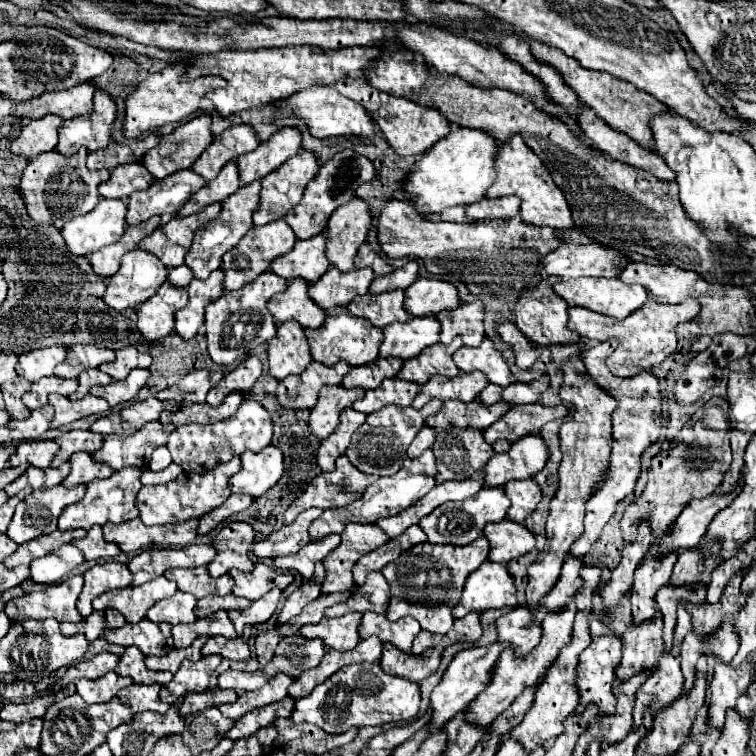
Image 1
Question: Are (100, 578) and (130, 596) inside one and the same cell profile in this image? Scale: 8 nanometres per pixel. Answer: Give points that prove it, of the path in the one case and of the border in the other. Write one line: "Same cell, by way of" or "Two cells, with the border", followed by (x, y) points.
Two cells, with the border (94, 611), (94, 608), (92, 607), (92, 601), (95, 598), (98, 598), (100, 595), (106, 594), (108, 591), (124, 589), (124, 587), (130, 586)

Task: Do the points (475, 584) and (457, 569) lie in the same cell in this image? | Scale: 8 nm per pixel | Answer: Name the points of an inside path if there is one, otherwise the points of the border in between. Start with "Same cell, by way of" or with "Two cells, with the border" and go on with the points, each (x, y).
Two cells, with the border (455, 620), (452, 611), (462, 596), (462, 589), (468, 575), (473, 574), (474, 571), (478, 570), (478, 567), (482, 566), (482, 563), (488, 560)

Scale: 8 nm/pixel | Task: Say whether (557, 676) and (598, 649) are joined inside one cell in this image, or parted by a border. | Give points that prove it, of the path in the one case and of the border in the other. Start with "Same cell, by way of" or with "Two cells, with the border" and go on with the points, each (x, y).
Two cells, with the border (575, 714), (576, 707), (580, 702), (580, 694), (576, 683), (578, 676), (577, 668), (579, 656), (591, 643), (590, 619)

